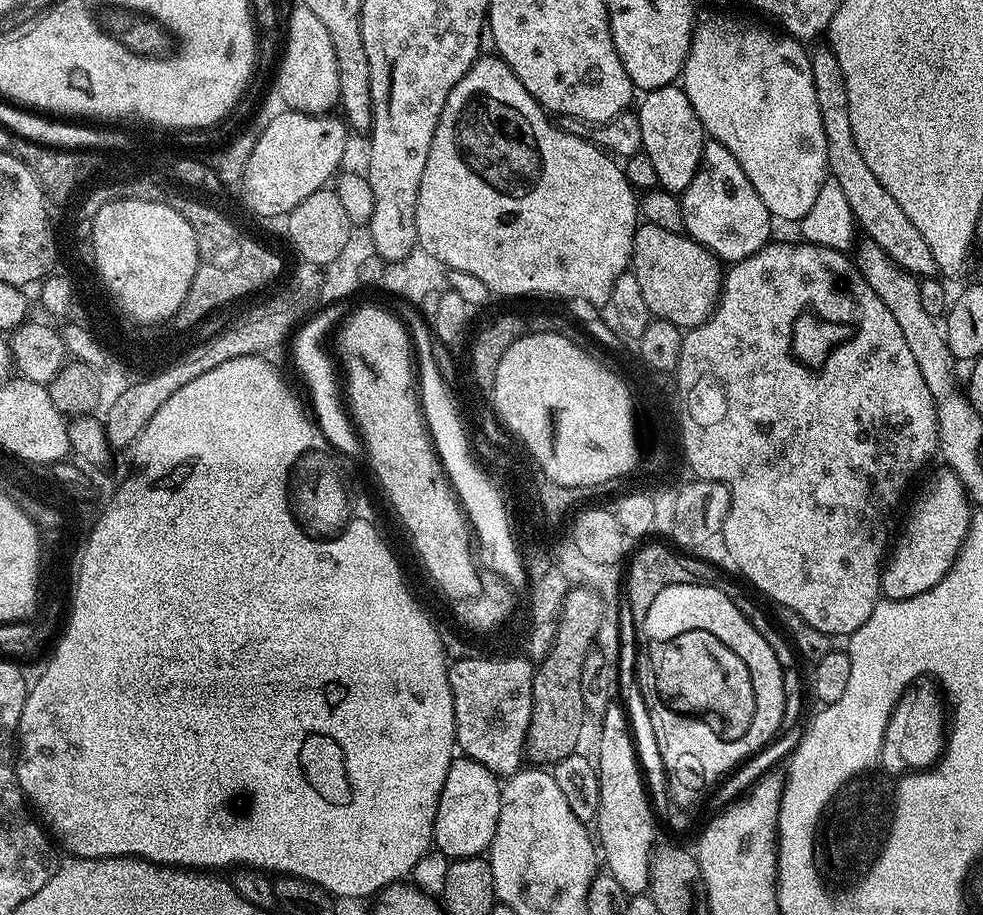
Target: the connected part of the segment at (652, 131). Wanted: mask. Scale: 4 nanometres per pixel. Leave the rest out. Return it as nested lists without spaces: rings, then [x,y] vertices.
[[[667,84],[661,88],[655,88],[653,92],[644,92],[642,98],[644,98],[644,101],[641,102],[640,108],[638,104],[638,111],[636,112],[638,122],[642,126],[642,151],[646,153],[646,155],[650,158],[650,162],[654,165],[654,174],[658,174],[658,185],[661,189],[663,189],[663,191],[674,192],[677,194],[684,192],[686,190],[686,186],[690,186],[690,182],[694,178],[694,174],[700,168],[700,159],[704,153],[706,133],[704,131],[704,127],[702,126],[702,122],[698,118],[698,114],[694,114],[694,106],[690,104],[690,98],[686,98],[683,87],[677,86],[676,84]]]

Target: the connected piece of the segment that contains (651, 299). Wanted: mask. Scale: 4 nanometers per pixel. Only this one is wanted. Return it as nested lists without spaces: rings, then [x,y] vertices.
[[[641,223],[634,234],[630,268],[636,273],[642,294],[646,297],[646,306],[650,306],[653,317],[669,320],[674,326],[687,330],[697,328],[716,311],[722,287],[722,264],[710,249],[704,248],[691,236],[662,230],[662,226]]]

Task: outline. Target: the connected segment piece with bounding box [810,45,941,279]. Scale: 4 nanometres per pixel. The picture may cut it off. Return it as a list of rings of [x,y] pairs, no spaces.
[[[824,45],[811,51],[811,76],[814,78],[815,98],[818,99],[819,113],[822,115],[823,133],[826,134],[827,142],[827,160],[829,175],[837,180],[842,191],[846,196],[855,223],[862,232],[868,234],[867,239],[879,246],[887,254],[889,261],[892,261],[897,267],[902,268],[909,275],[919,279],[935,279],[940,273],[940,267],[934,261],[934,254],[930,251],[925,238],[919,233],[914,222],[906,216],[894,196],[880,182],[877,175],[870,170],[866,160],[862,157],[861,151],[858,150],[857,143],[854,142],[853,130],[850,128],[849,102],[846,97],[845,79],[842,78],[842,68],[838,64],[837,56],[831,50],[831,47]]]

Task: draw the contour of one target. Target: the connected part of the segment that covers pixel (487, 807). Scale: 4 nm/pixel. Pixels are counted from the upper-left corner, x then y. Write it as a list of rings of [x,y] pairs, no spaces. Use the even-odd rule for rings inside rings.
[[[453,759],[438,798],[432,838],[435,847],[449,858],[479,856],[492,847],[500,813],[501,781],[477,760]]]

